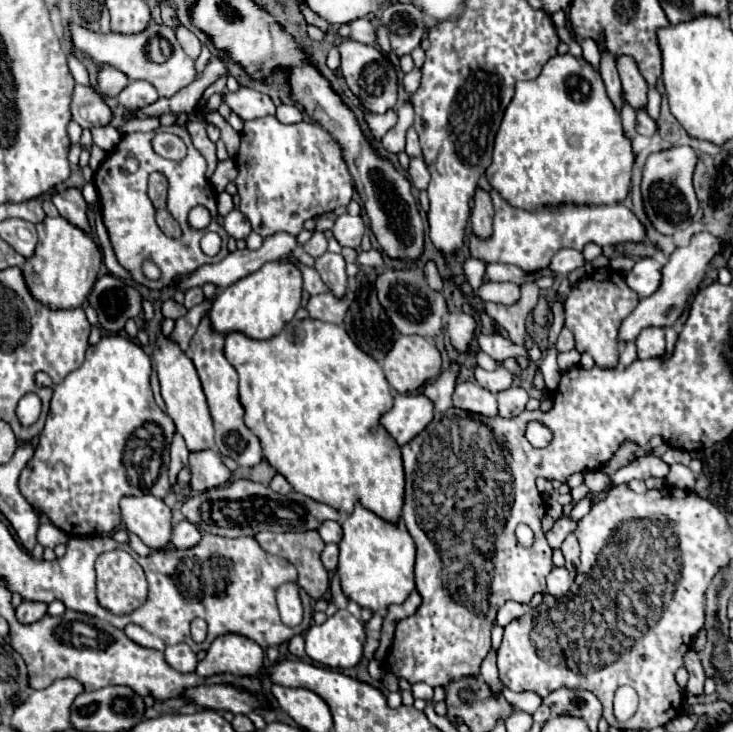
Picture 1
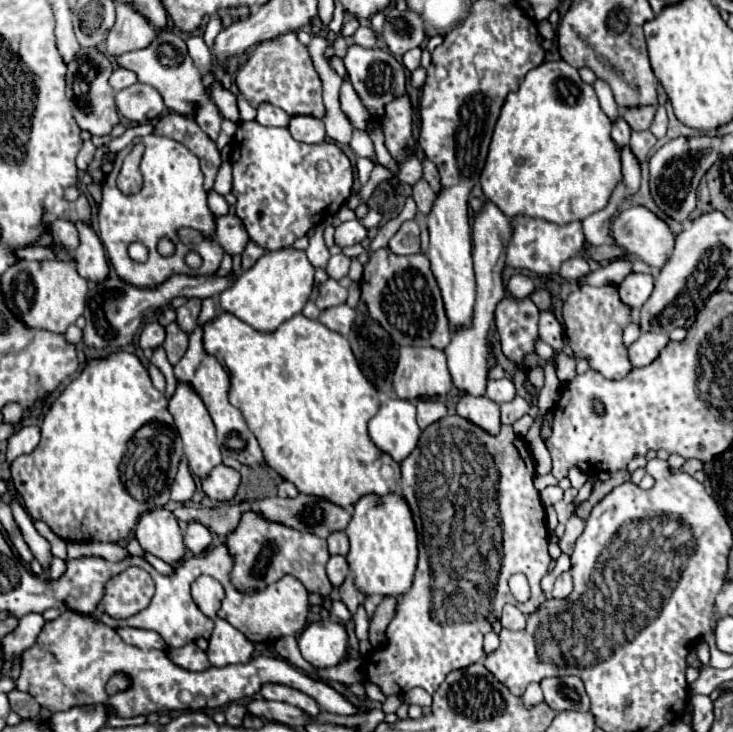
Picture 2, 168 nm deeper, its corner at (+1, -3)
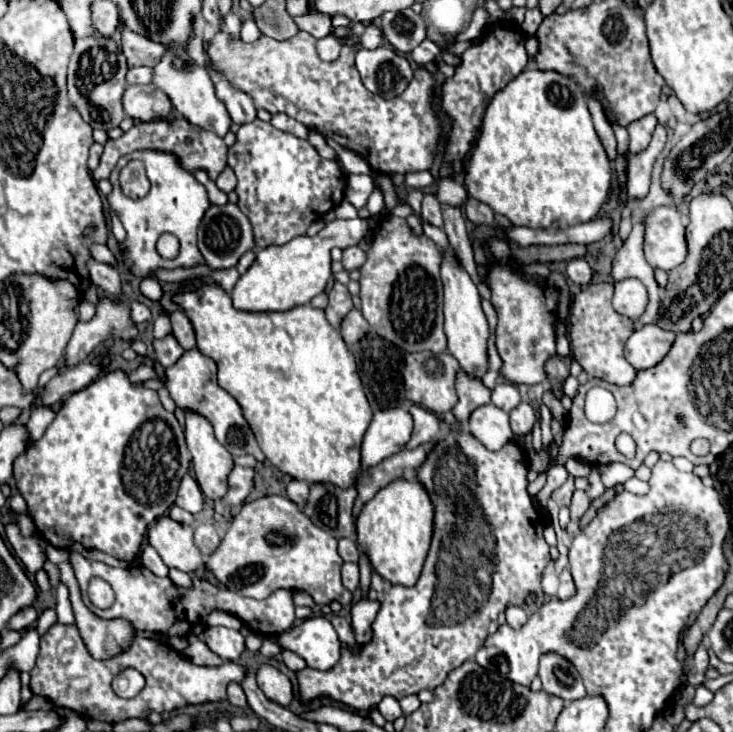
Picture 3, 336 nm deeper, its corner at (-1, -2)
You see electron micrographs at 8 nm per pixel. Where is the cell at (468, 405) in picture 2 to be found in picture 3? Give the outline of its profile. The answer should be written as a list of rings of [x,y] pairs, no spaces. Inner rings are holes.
[[[494,404],[478,406],[468,420],[468,430],[490,450],[502,448],[502,444],[514,440],[508,424],[508,414]]]

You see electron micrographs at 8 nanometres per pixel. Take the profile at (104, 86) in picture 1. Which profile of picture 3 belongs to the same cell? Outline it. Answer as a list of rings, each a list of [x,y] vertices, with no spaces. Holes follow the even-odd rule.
[[[128,68],[126,84],[148,84],[152,78],[152,68]]]

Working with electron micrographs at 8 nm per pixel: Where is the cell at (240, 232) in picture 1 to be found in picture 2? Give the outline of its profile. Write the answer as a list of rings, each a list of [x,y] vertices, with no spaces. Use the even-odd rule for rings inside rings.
[[[234,213],[216,217],[216,231],[212,235],[212,239],[228,253],[228,255],[240,255],[246,247],[246,243],[250,241],[240,217],[236,217]]]

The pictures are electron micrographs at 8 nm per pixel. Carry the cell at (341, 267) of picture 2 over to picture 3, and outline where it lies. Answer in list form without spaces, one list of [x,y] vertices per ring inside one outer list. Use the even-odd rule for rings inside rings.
[[[352,246],[352,248],[344,250],[342,266],[346,272],[352,272],[352,270],[358,270],[364,264],[364,260],[366,260],[366,254],[358,246]]]

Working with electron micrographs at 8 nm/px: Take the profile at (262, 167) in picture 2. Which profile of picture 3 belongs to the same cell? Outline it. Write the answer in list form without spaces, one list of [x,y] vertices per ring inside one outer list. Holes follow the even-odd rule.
[[[258,118],[254,122],[242,124],[240,130],[236,132],[236,144],[228,150],[228,166],[234,170],[238,178],[236,186],[238,208],[248,216],[254,228],[254,242],[256,242],[254,250],[280,246],[296,236],[304,236],[312,222],[320,220],[326,212],[336,208],[344,198],[346,180],[336,160],[320,158],[308,140],[278,130],[270,122],[262,122]]]

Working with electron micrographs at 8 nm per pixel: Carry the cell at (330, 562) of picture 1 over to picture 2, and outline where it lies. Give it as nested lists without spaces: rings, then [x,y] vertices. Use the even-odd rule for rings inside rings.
[[[334,555],[334,557],[330,557],[330,561],[328,561],[328,565],[326,565],[326,571],[328,571],[330,583],[332,583],[334,587],[340,587],[340,585],[344,583],[350,567],[348,567],[348,561],[346,561],[344,557]]]

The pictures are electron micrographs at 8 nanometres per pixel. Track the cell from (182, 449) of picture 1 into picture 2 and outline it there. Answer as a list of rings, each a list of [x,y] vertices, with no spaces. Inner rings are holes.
[[[182,461],[180,467],[178,467],[178,475],[176,475],[176,479],[174,479],[172,487],[170,487],[170,498],[173,501],[178,501],[178,503],[186,503],[186,501],[192,499],[194,491],[196,491],[194,477],[192,477],[192,473],[188,469],[188,463]]]

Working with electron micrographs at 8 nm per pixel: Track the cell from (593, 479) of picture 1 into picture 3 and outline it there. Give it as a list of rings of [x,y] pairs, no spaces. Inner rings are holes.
[[[568,460],[566,462],[566,470],[570,476],[578,478],[578,476],[588,476],[590,474],[590,466],[582,464],[582,460]]]

